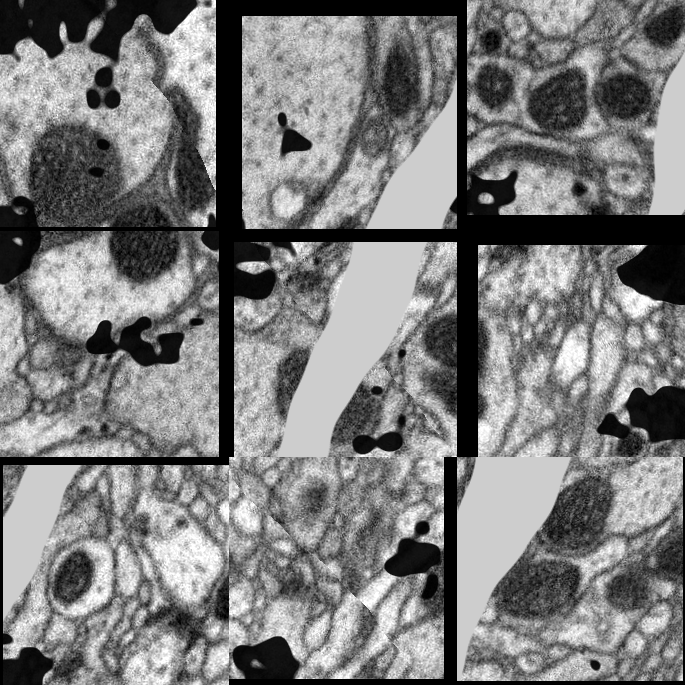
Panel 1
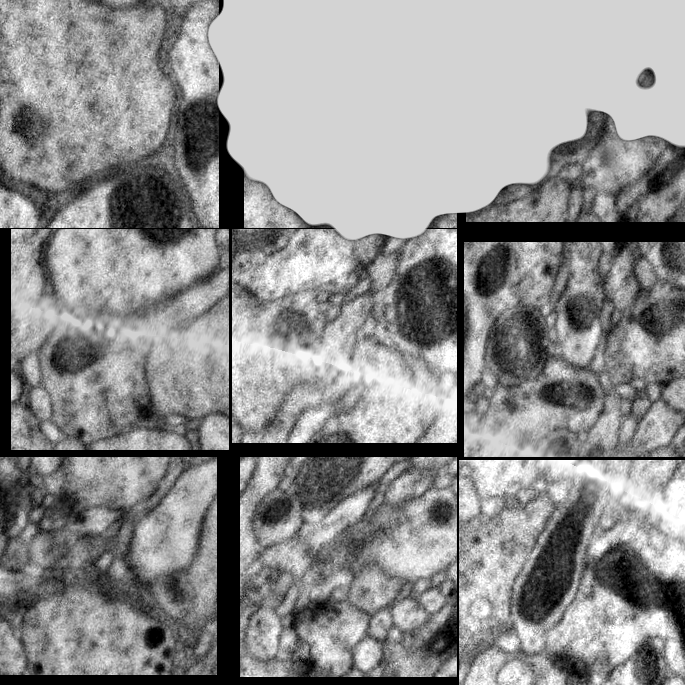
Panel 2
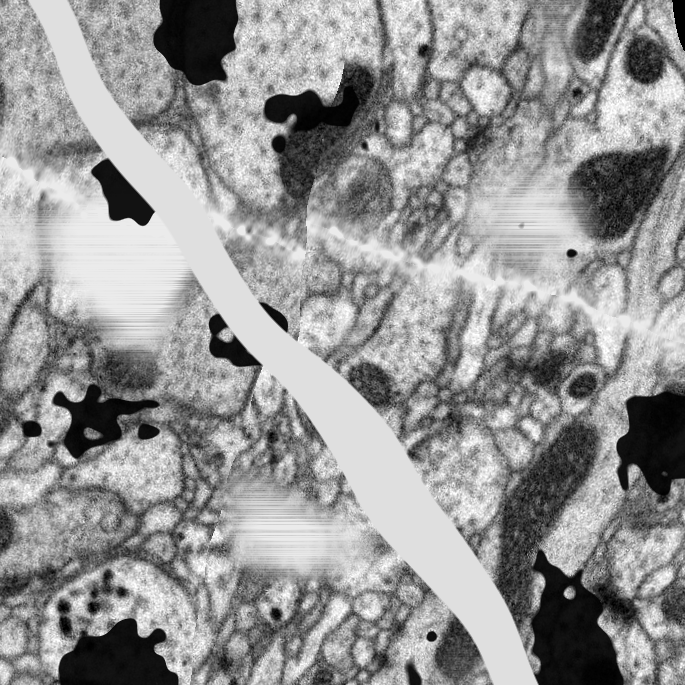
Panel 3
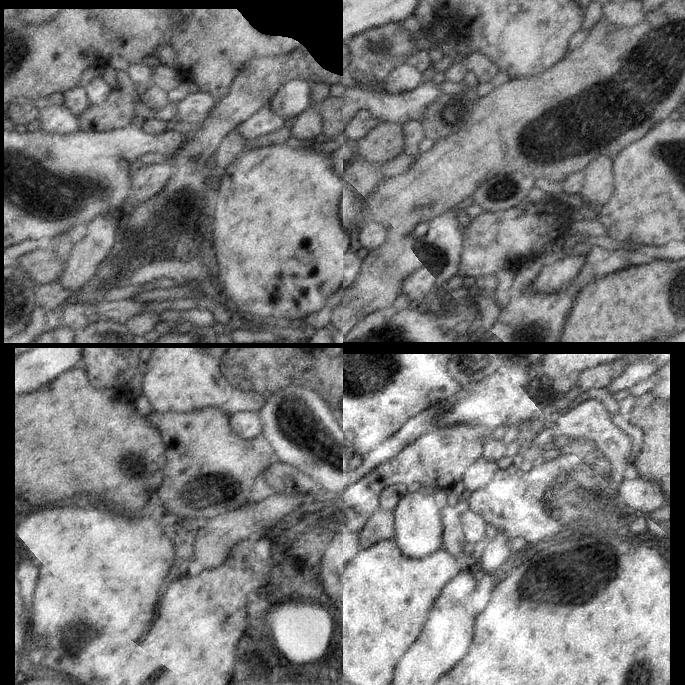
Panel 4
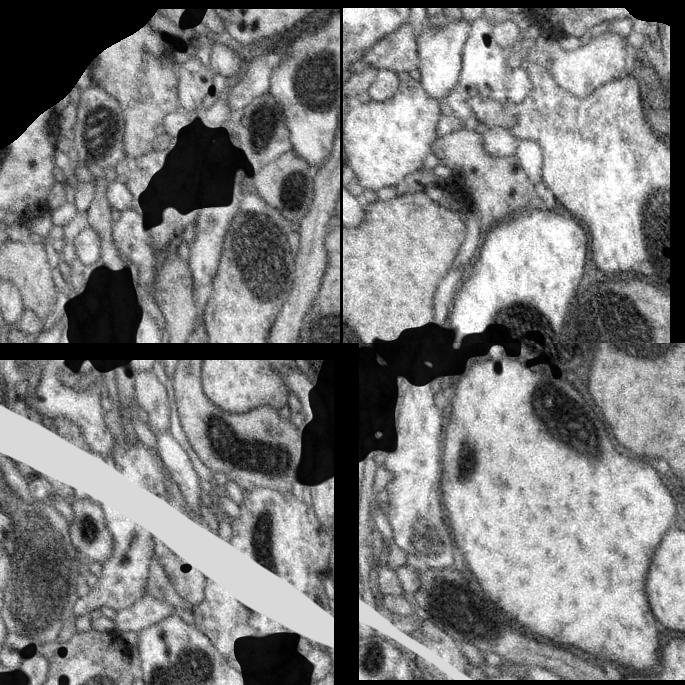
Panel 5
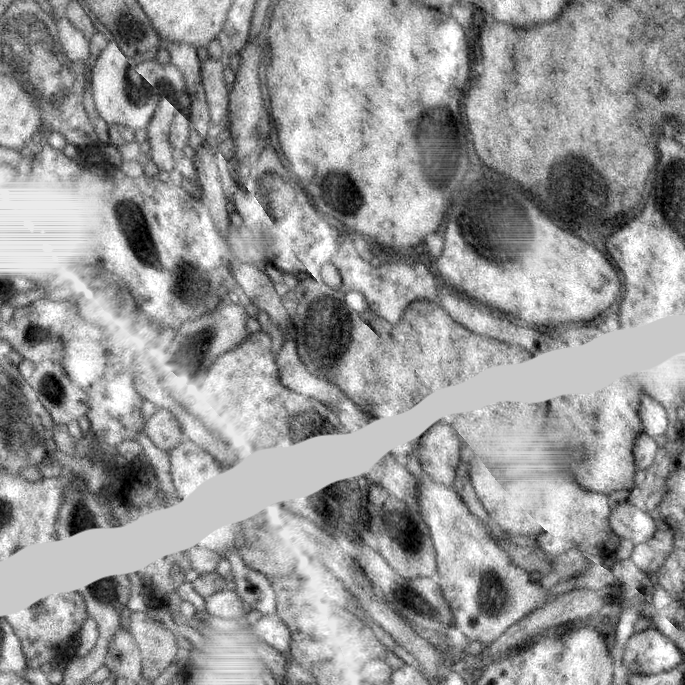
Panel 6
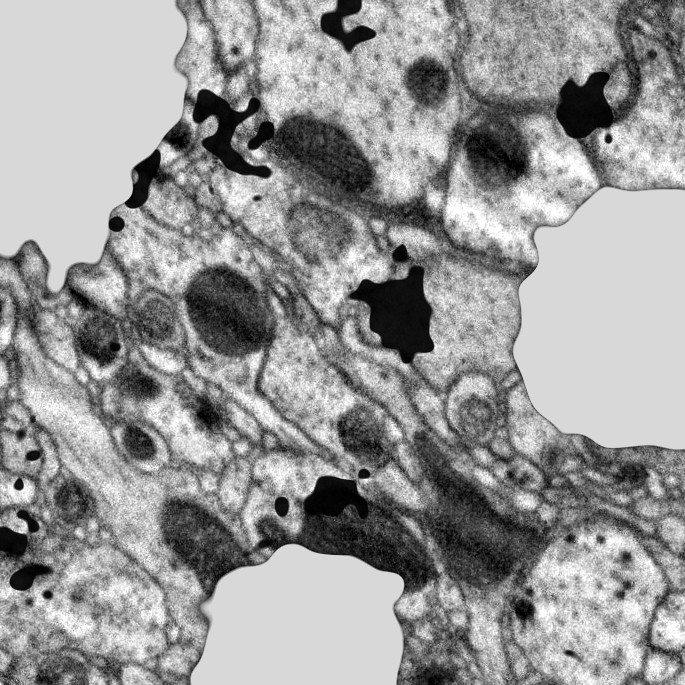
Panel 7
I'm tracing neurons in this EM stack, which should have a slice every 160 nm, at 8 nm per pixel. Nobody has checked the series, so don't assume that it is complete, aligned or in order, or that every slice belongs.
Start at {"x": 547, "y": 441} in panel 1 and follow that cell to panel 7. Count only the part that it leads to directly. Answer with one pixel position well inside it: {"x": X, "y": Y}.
{"x": 235, "y": 481}

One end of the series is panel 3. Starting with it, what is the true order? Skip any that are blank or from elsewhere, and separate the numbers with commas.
3, 4, 7, 2, 6, 5, 1

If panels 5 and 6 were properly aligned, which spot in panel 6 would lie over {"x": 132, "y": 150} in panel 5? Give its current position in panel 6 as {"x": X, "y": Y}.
{"x": 313, "y": 655}

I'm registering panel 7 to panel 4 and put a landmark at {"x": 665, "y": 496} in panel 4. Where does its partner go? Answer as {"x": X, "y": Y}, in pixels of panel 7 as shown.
{"x": 421, "y": 238}

